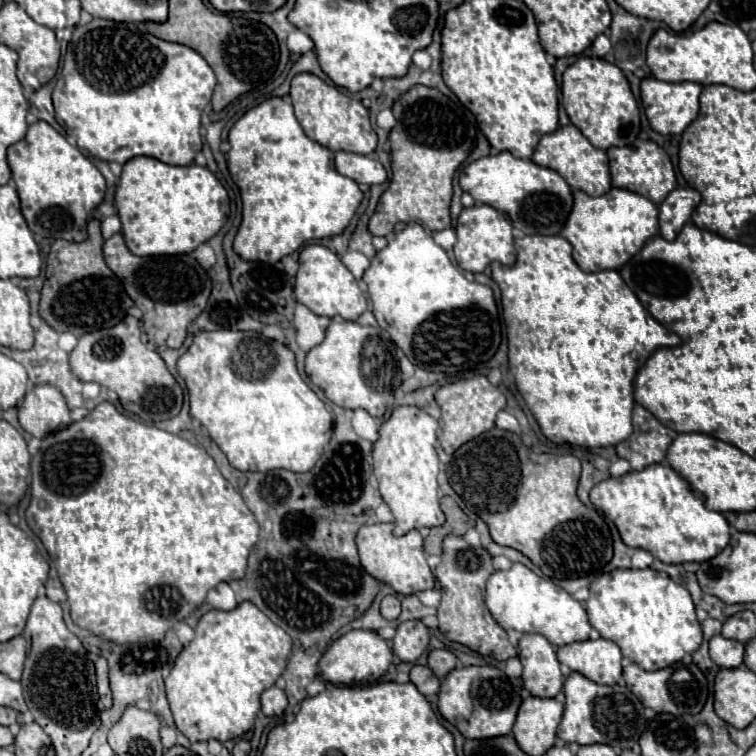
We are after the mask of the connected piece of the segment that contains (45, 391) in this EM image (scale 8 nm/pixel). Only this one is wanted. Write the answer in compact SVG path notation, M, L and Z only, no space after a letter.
M41 384L27 392L19 408L19 422L31 436L45 438L51 432L67 428L73 420L63 394L51 384Z

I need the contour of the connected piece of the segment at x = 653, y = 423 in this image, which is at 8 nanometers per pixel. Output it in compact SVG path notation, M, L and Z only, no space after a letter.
M635 404L633 434L617 444L617 454L619 458L625 458L633 470L643 470L645 466L665 460L667 448L675 440L675 436L677 432L663 426L641 404Z

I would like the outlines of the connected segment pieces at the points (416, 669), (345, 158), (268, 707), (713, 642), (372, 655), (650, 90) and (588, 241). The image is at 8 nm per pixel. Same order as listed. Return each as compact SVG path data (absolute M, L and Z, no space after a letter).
M413 666L411 668L411 682L425 696L439 694L439 688L441 688L441 680L427 666Z
M335 152L335 168L339 174L353 178L359 184L383 184L387 172L375 156L361 156L353 152Z
M271 686L261 694L261 710L263 710L263 714L267 714L267 716L283 716L285 708L287 708L287 694L281 688Z
M721 634L709 640L709 654L711 660L721 668L739 668L743 664L745 646L735 640L727 640Z
M351 630L337 638L327 652L323 654L319 668L321 676L327 682L335 684L355 684L355 682L373 682L381 678L393 664L393 650L387 640L383 640L375 630Z
M645 78L641 82L641 102L649 124L659 134L683 134L683 130L697 118L699 114L699 94L701 86L697 82L661 82L655 78Z
M611 188L599 198L593 198L581 190L575 190L573 194L575 206L561 236L571 242L575 262L579 262L579 268L585 272L619 270L655 234L659 234L659 208L641 194L623 188Z

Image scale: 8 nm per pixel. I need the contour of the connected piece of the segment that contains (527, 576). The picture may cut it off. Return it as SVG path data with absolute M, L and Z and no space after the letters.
M513 564L511 570L497 570L487 582L485 604L491 616L505 628L517 632L543 634L553 646L565 646L571 642L587 640L591 624L581 602L577 602L567 590L555 586L549 578L541 578L523 564Z

